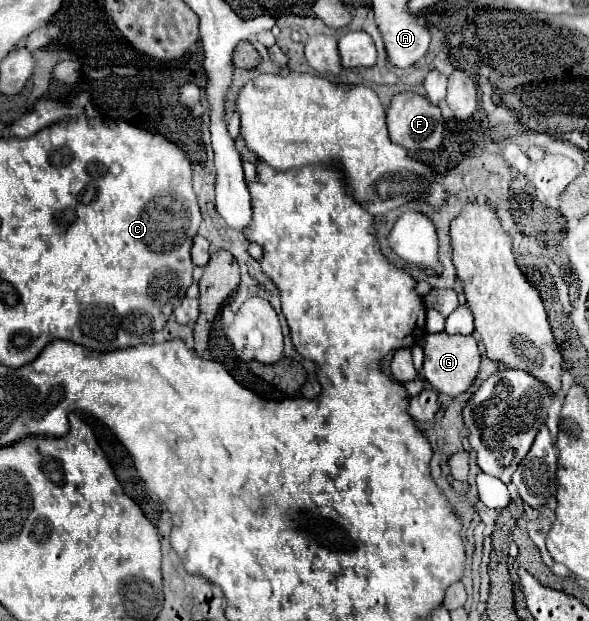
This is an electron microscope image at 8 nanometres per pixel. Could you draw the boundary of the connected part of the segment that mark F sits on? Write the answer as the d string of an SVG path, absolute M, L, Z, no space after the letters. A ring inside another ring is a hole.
M403 92L393 96L391 106L387 110L387 128L389 128L389 136L395 144L417 152L417 150L437 150L443 142L443 116L441 116L441 108L433 106L425 96L413 94L413 92Z

